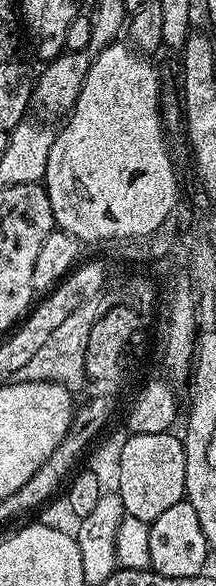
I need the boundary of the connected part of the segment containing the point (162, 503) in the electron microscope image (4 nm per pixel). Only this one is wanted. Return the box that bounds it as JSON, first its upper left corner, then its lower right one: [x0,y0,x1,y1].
[118,431,185,523]

